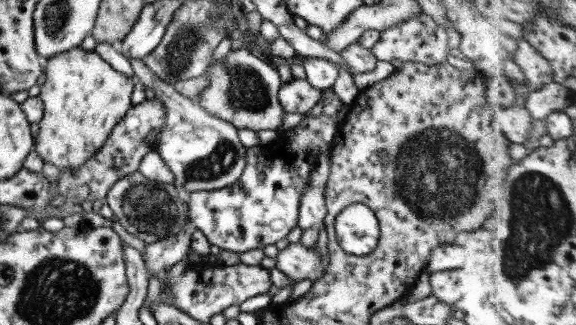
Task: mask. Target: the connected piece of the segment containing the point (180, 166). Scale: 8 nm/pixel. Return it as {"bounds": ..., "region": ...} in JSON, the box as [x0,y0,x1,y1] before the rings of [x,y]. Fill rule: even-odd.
{"bounds":[128,60,248,193],"region":[[[128,60],[133,65],[135,81],[145,85],[146,89],[152,88],[156,93],[155,98],[158,98],[166,108],[166,125],[160,132],[156,152],[174,176],[172,185],[193,193],[218,190],[238,181],[243,174],[248,151],[238,139],[238,129],[230,122],[210,115],[190,98],[179,94],[174,86],[161,82],[140,60]]]}

